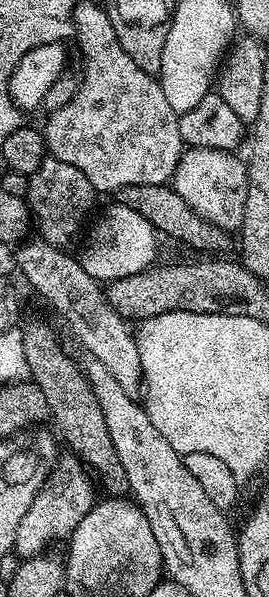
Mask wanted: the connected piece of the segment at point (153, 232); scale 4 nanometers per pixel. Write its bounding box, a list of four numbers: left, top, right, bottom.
[79,204,157,284]

